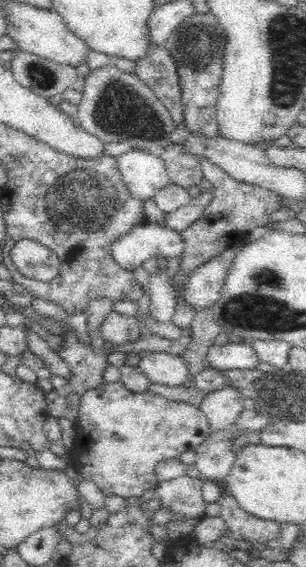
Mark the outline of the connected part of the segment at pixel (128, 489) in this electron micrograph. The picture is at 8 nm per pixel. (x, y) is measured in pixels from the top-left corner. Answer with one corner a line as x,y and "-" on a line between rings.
106,382
83,394
74,423
73,453
68,461
81,471
83,479
93,481
106,496
140,497
157,484
155,468
165,460
178,459
188,450
194,451
212,434
207,416
191,404
174,402
151,392
132,392
119,382

